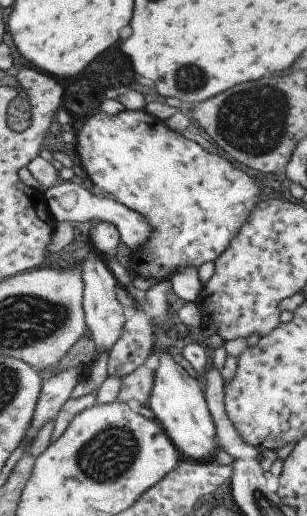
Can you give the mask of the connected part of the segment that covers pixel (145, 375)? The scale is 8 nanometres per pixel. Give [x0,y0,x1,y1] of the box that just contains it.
[118,365,154,406]

